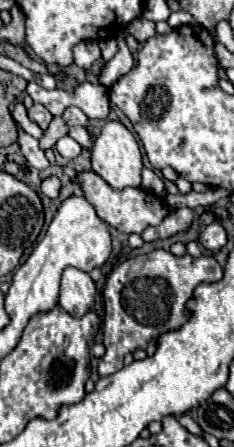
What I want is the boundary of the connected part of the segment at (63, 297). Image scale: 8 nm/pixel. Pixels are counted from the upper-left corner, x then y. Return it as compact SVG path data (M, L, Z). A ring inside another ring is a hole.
M66 267L60 283L60 307L72 317L82 317L94 307L94 297L96 287L90 275L76 267Z

